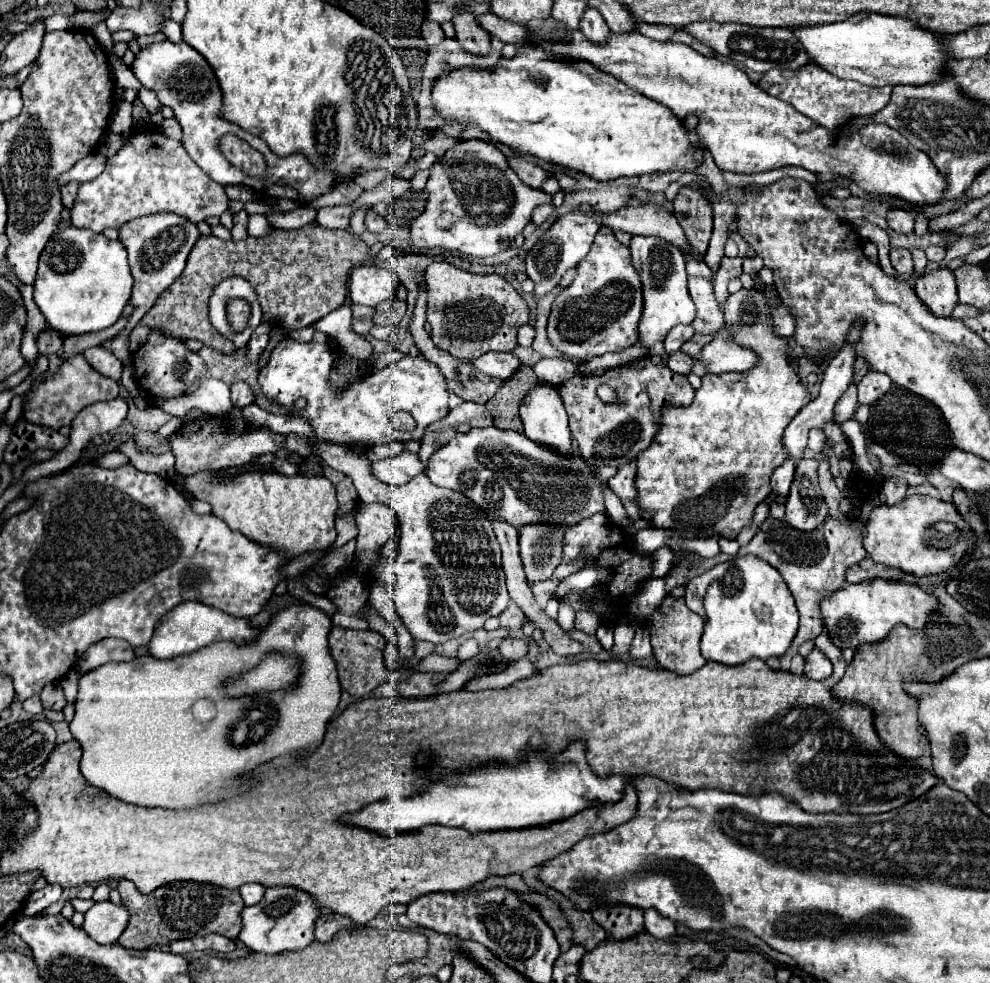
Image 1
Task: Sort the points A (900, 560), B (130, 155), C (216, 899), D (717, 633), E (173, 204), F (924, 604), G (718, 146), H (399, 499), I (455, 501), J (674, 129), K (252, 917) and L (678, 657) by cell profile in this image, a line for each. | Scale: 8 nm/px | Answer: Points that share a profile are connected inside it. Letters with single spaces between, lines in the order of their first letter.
A
B E
C
D
F
G
H I
J
K
L

